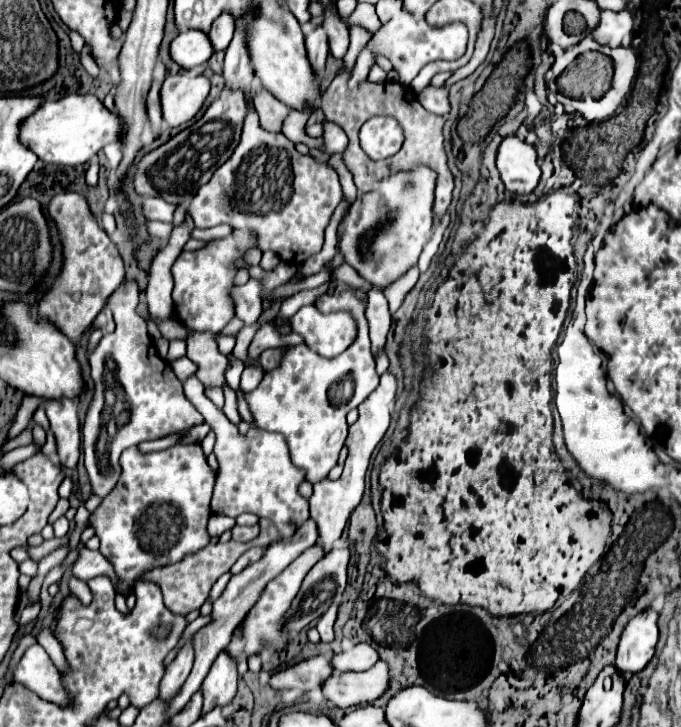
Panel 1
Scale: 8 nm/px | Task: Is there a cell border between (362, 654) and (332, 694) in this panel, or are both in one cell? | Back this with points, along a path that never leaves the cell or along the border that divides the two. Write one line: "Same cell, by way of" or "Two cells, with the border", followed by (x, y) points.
Two cells, with the border (336, 672), (363, 672), (364, 670), (369, 670), (370, 668), (372, 668), (372, 666), (375, 666), (376, 662), (378, 662), (378, 660), (381, 659)

